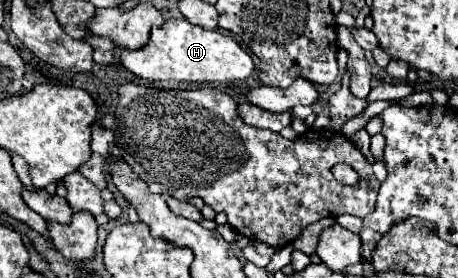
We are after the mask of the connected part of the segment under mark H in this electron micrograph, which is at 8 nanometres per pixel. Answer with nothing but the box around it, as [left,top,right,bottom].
[120,19,254,83]

